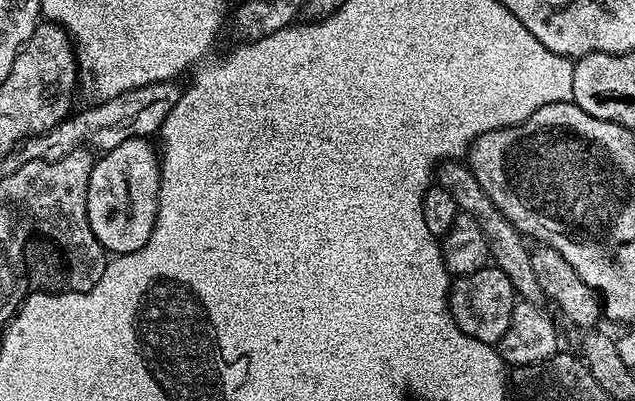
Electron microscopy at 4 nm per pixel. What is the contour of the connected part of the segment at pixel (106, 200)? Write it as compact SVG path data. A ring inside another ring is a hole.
M148 139L125 140L125 144L117 144L117 148L100 153L94 159L92 176L89 178L89 192L87 193L87 219L89 220L89 228L93 228L93 236L97 236L97 240L104 246L108 255L118 256L137 252L137 248L141 248L149 240L149 236L155 227L155 217L157 215L159 215L159 155L156 147Z

